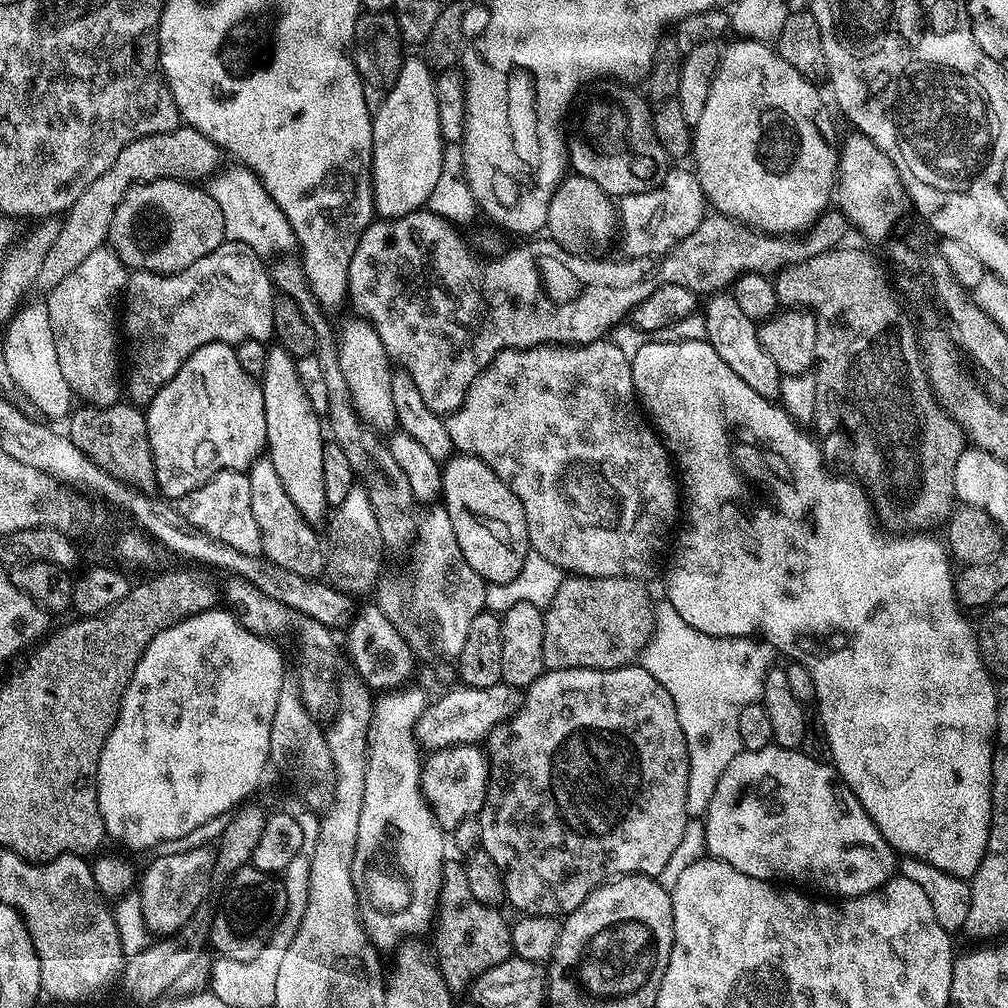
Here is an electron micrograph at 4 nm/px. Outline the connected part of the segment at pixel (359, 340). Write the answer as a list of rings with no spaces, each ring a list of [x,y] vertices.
[[[364,318],[351,319],[338,332],[338,366],[346,374],[346,386],[350,386],[350,398],[361,420],[381,434],[391,433],[397,427],[394,397],[390,395],[394,365],[374,326]]]

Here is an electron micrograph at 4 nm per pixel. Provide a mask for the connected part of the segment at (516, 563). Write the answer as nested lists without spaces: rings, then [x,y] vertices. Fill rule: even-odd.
[[[453,455],[442,471],[442,507],[450,514],[454,538],[458,538],[462,554],[466,554],[466,562],[470,562],[488,584],[505,584],[510,578],[518,578],[518,570],[522,570],[522,562],[526,562],[530,551],[522,502],[518,502],[498,474],[476,456]]]

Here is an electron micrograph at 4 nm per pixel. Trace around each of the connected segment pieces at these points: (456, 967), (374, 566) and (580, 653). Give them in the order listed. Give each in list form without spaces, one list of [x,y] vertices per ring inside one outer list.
[[[445,859],[434,932],[436,928],[435,959],[449,992],[467,993],[476,979],[486,974],[486,970],[506,962],[513,955],[512,930],[509,921],[504,921],[500,911],[499,907],[483,904],[474,898],[474,893],[470,891],[470,878],[466,878],[466,870],[461,861]]]
[[[358,484],[353,485],[349,494],[346,494],[345,501],[333,509],[327,528],[324,574],[329,584],[339,592],[353,596],[360,596],[368,591],[371,593],[382,574],[380,572],[386,545],[364,488]]]
[[[569,575],[554,594],[554,598],[543,609],[544,637],[542,638],[542,658],[545,669],[593,668],[610,670],[633,663],[641,655],[654,627],[654,600],[648,597],[639,579],[630,576],[577,576]]]

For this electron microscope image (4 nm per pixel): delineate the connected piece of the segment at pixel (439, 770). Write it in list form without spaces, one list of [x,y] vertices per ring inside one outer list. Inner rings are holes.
[[[456,744],[453,748],[435,749],[429,756],[420,770],[420,793],[441,829],[455,830],[463,820],[479,817],[488,793],[487,755],[477,745]]]

